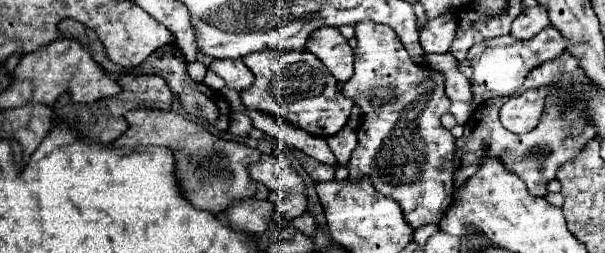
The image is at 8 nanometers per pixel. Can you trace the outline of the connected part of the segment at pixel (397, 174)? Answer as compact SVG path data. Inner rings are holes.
M362 21L356 25L356 41L358 47L354 49L354 75L342 87L344 97L352 99L362 109L362 121L358 125L358 145L350 157L350 175L352 183L362 181L368 177L374 189L394 199L404 213L404 219L410 227L418 229L428 223L440 223L444 211L452 201L454 189L454 135L440 123L440 117L448 111L448 97L444 93L444 77L442 73L416 65L404 45L400 43L398 35L386 25L374 25L372 21ZM374 89L392 89L394 97L378 107L372 103Z

